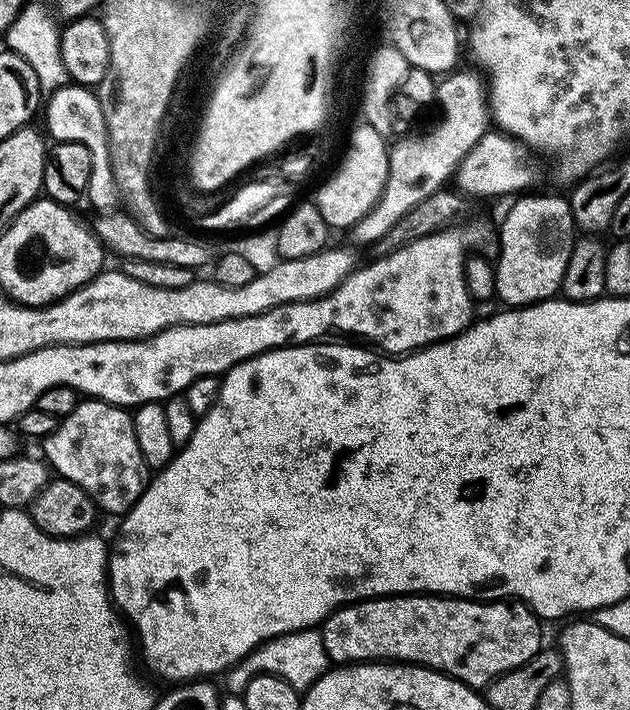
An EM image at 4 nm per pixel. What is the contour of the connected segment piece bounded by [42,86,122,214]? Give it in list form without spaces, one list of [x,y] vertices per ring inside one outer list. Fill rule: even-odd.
[[[67,86],[60,88],[47,97],[46,107],[43,109],[42,118],[48,123],[46,132],[52,136],[56,144],[78,143],[90,150],[90,178],[86,189],[87,203],[92,203],[96,214],[112,214],[121,207],[122,197],[120,187],[114,178],[114,166],[110,162],[110,142],[108,141],[108,127],[106,114],[100,105],[100,97],[91,88],[83,86]]]

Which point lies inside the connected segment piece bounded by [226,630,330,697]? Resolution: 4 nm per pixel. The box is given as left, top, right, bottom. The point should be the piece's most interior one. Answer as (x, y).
(300, 658)

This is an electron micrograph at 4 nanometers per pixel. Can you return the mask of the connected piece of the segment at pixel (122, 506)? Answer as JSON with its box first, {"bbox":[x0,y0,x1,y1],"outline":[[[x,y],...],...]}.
{"bbox":[42,399,150,518],"outline":[[[98,399],[81,401],[60,428],[42,442],[43,457],[63,480],[77,485],[95,502],[99,511],[117,518],[128,514],[141,500],[150,476],[134,430],[135,417],[127,410]]]}

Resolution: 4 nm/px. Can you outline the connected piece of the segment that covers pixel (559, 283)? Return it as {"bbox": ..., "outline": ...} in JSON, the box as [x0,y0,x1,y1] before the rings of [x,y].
{"bbox":[496,195,578,310],"outline":[[[525,195],[517,199],[508,212],[504,225],[498,228],[498,257],[496,266],[496,294],[499,303],[512,310],[531,308],[561,295],[566,266],[578,239],[572,205],[560,196]]]}

